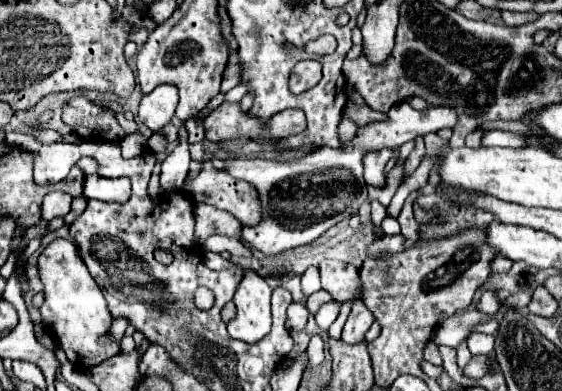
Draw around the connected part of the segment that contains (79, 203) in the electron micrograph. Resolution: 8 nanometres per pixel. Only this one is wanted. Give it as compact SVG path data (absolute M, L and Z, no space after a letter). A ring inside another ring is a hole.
M76 197L76 199L72 201L72 209L70 209L70 213L64 217L64 219L66 219L66 225L70 225L80 213L84 213L86 205L88 205L88 199L86 199L86 197Z

